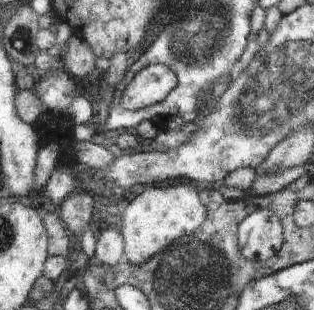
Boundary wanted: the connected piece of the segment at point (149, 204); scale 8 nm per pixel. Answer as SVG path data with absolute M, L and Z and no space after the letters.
M177 183L171 187L145 189L132 201L123 203L120 214L118 229L124 239L124 260L139 267L182 235L195 233L203 225L207 210L195 188L187 183Z

